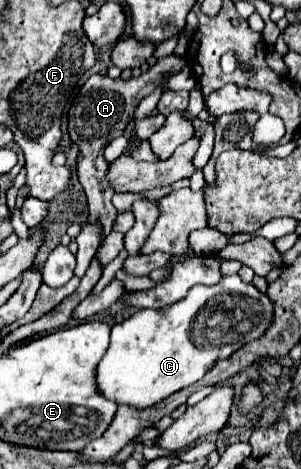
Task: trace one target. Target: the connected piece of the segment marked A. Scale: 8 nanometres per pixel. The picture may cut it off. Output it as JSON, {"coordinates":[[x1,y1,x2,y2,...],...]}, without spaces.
{"coordinates":[[166,56,166,58,160,58,152,68,148,68,146,72,142,72,140,76,132,76,128,80,112,80,108,76,98,76,98,74,92,74,86,84,82,86,78,98,74,100,72,108,68,110,68,134,70,134,70,140,72,144,78,146,78,158,76,158,76,176,78,176,78,182,80,186,84,188,84,194,88,198,88,210,90,212,98,212,102,218,102,228,106,230,106,234,112,230,112,222,116,218,116,208,114,204,110,202,112,200,112,186,106,178,108,174,108,162,104,160,104,148,118,136,124,134,128,122,134,120,134,112,140,104,140,100,144,96,148,96,162,80,162,76,166,72,180,72,182,68,186,66,186,60,184,58,178,58,178,56]]}

